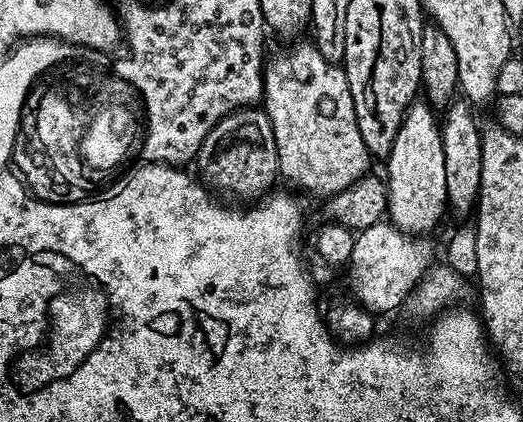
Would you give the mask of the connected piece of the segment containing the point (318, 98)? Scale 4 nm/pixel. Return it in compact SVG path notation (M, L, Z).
M312 41L296 43L289 45L294 47L279 52L274 59L272 56L266 62L263 72L263 110L269 114L269 120L275 129L277 170L280 178L290 183L290 188L298 187L293 188L298 192L310 191L313 195L332 197L359 181L359 177L370 170L371 156L367 145L363 145L363 133L359 133L355 105L351 101L351 89L347 85L344 66L328 63L323 53L319 53L317 44Z

